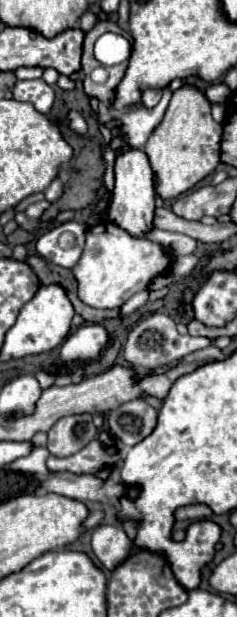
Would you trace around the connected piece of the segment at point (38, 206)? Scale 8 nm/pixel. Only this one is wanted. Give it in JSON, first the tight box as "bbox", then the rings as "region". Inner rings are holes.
{"bbox":[25,200,49,220],"region":[[[41,200],[41,202],[31,204],[31,206],[25,210],[25,214],[27,214],[31,220],[39,220],[41,214],[43,214],[47,208],[49,208],[49,202],[47,202],[47,200]]]}

